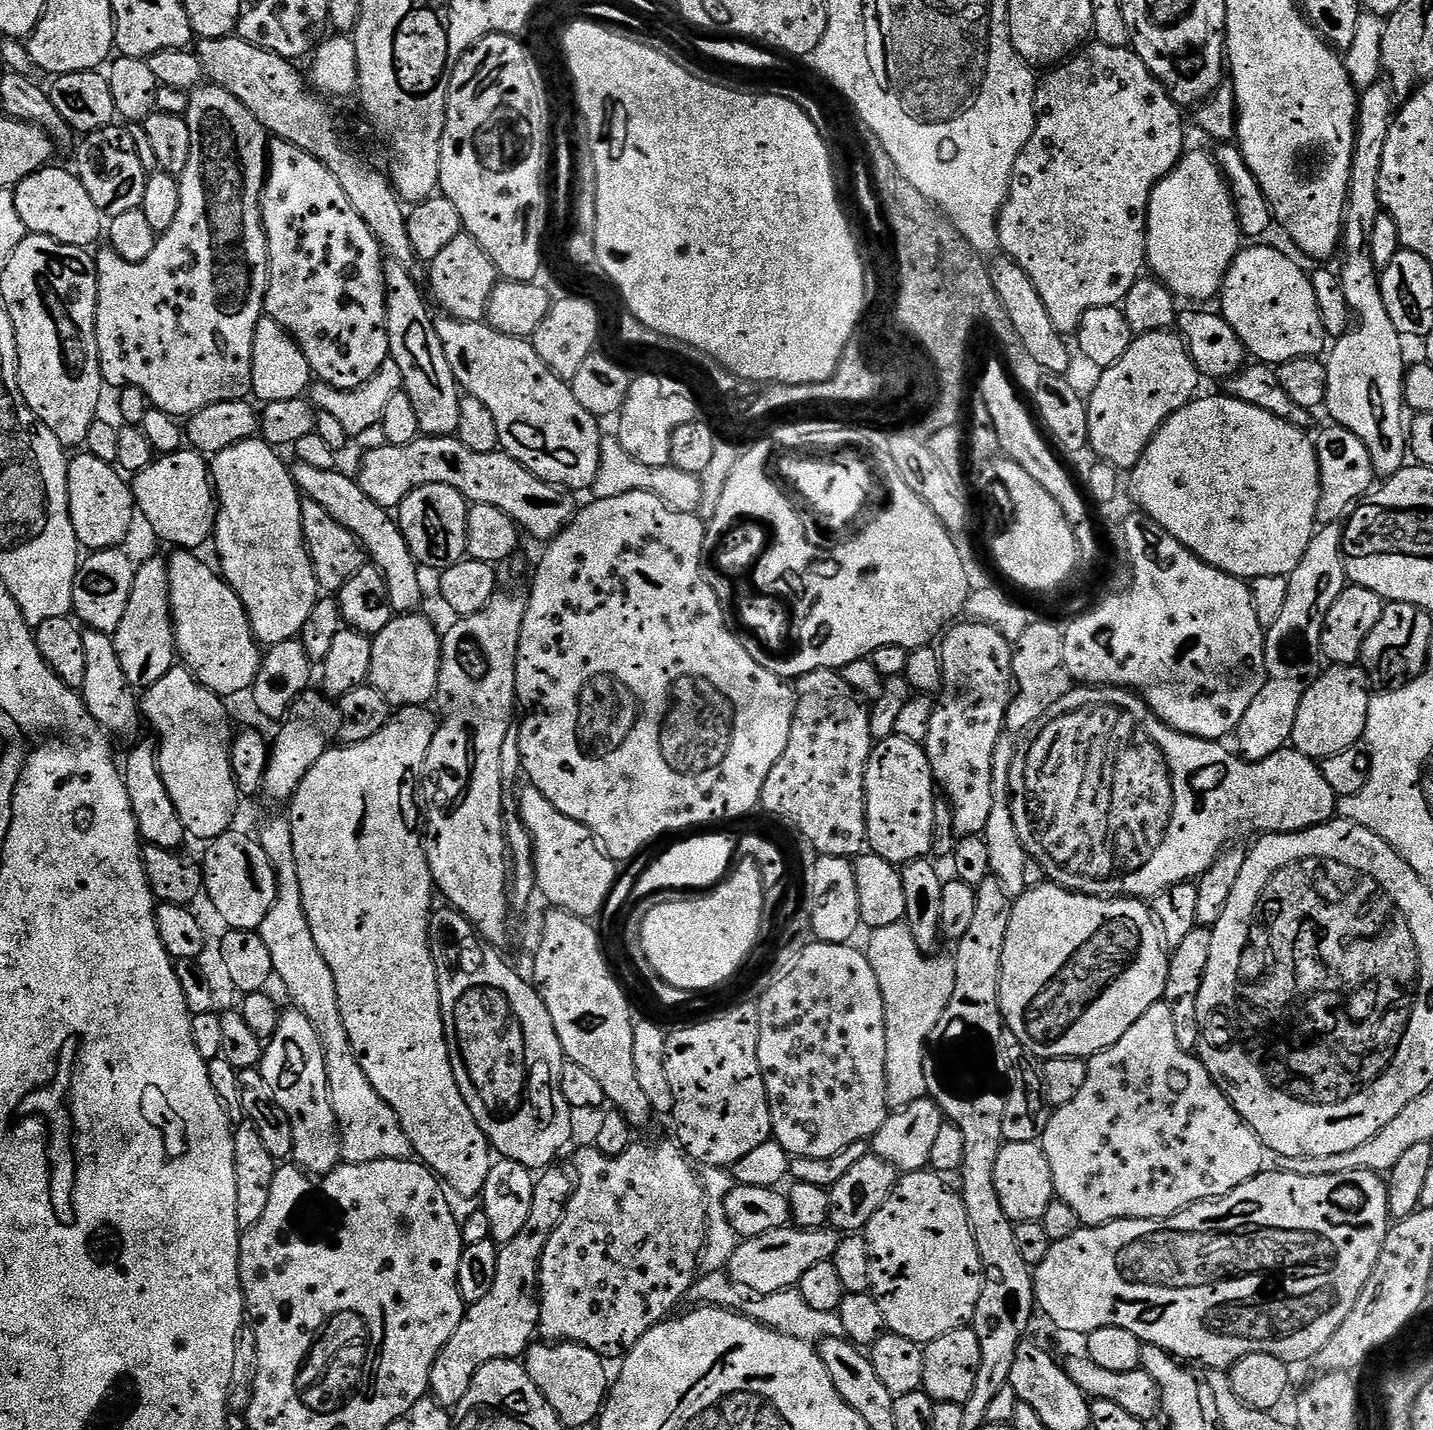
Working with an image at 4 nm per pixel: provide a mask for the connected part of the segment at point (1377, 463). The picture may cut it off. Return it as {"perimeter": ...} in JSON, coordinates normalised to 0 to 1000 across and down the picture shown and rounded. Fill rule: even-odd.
{"perimeter":[[[961,57],[951,62],[948,70],[946,82],[946,104],[942,119],[941,145],[938,148],[936,179],[938,185],[934,187],[939,211],[945,217],[945,226],[925,249],[927,269],[926,283],[930,294],[934,299],[948,303],[955,315],[961,334],[972,333],[980,327],[984,319],[984,308],[981,304],[981,283],[980,282],[980,241],[977,231],[967,220],[964,211],[963,190],[956,178],[956,164],[964,148],[962,136],[962,122],[964,122],[964,105],[967,105],[967,94],[976,78],[976,70],[968,58]]]}

